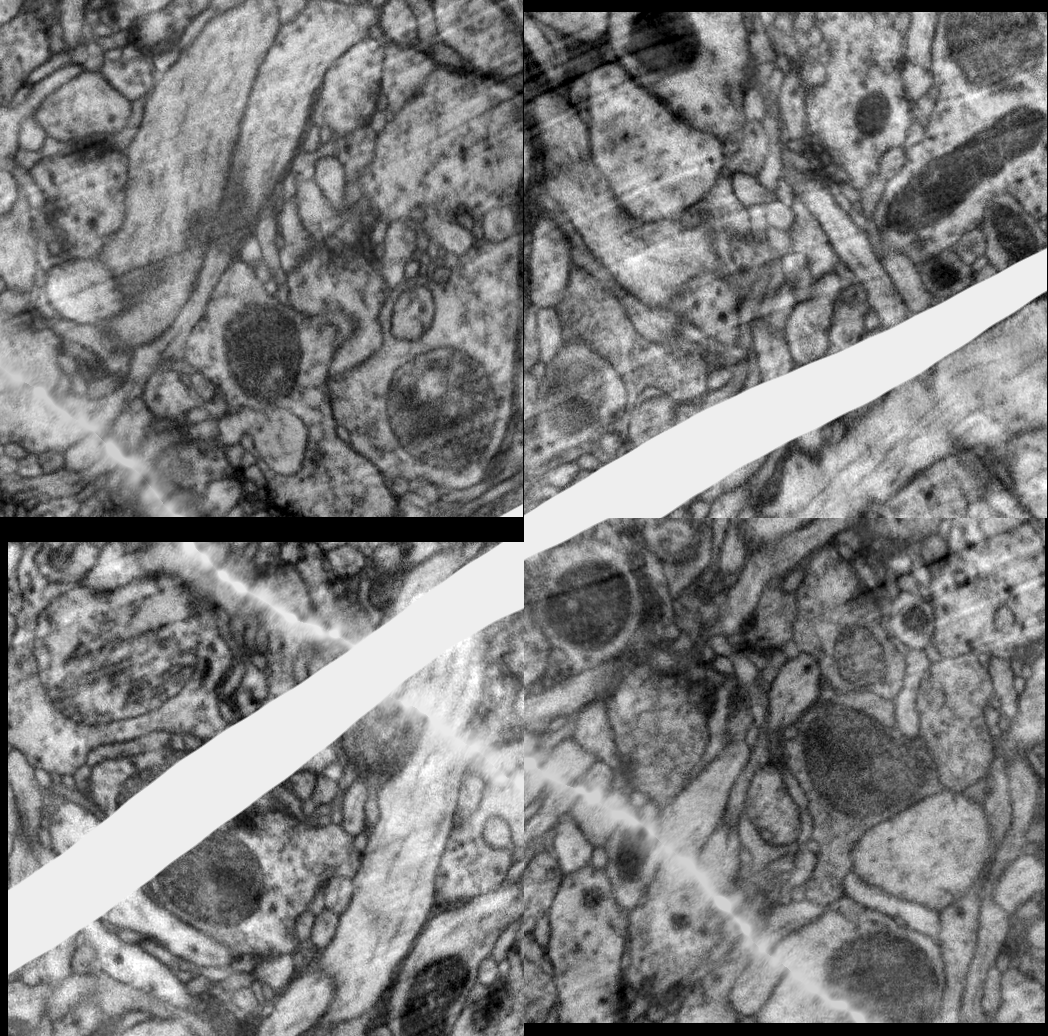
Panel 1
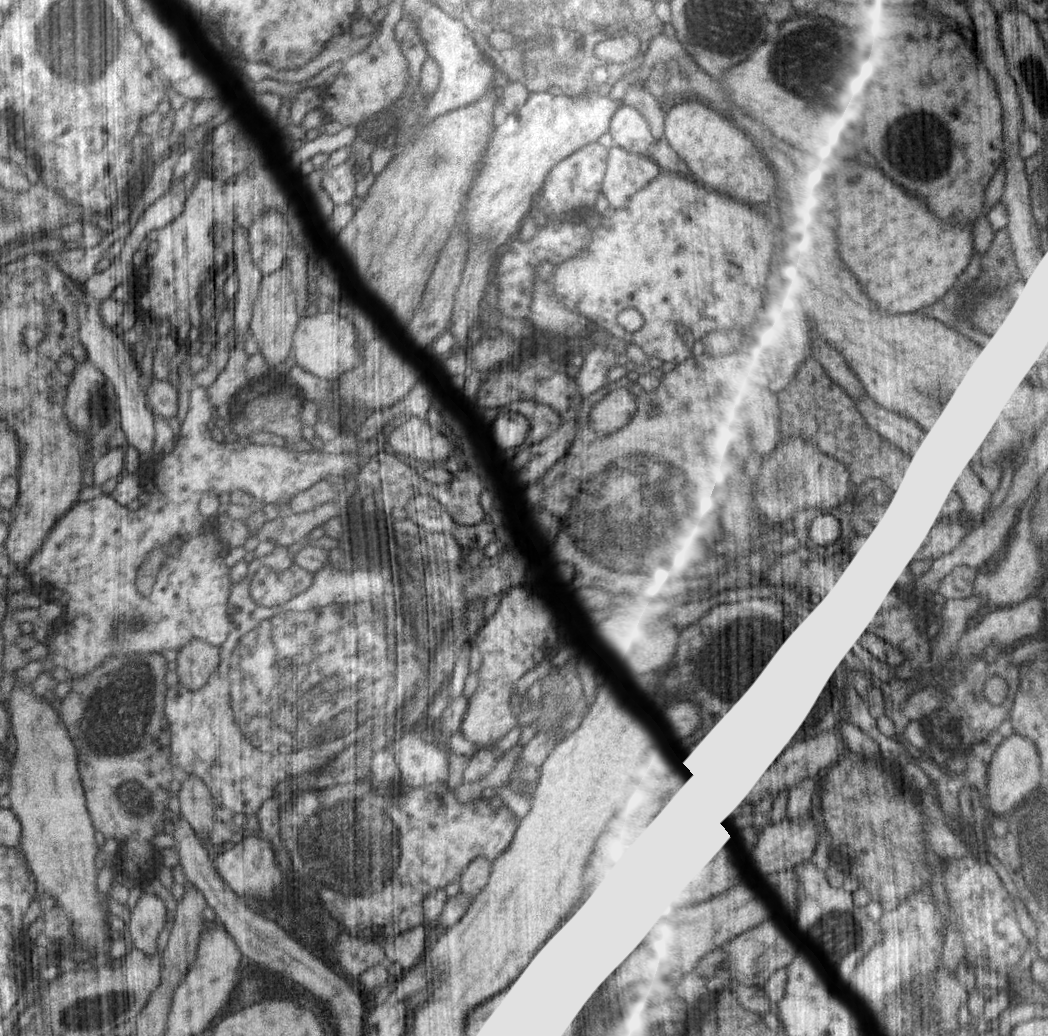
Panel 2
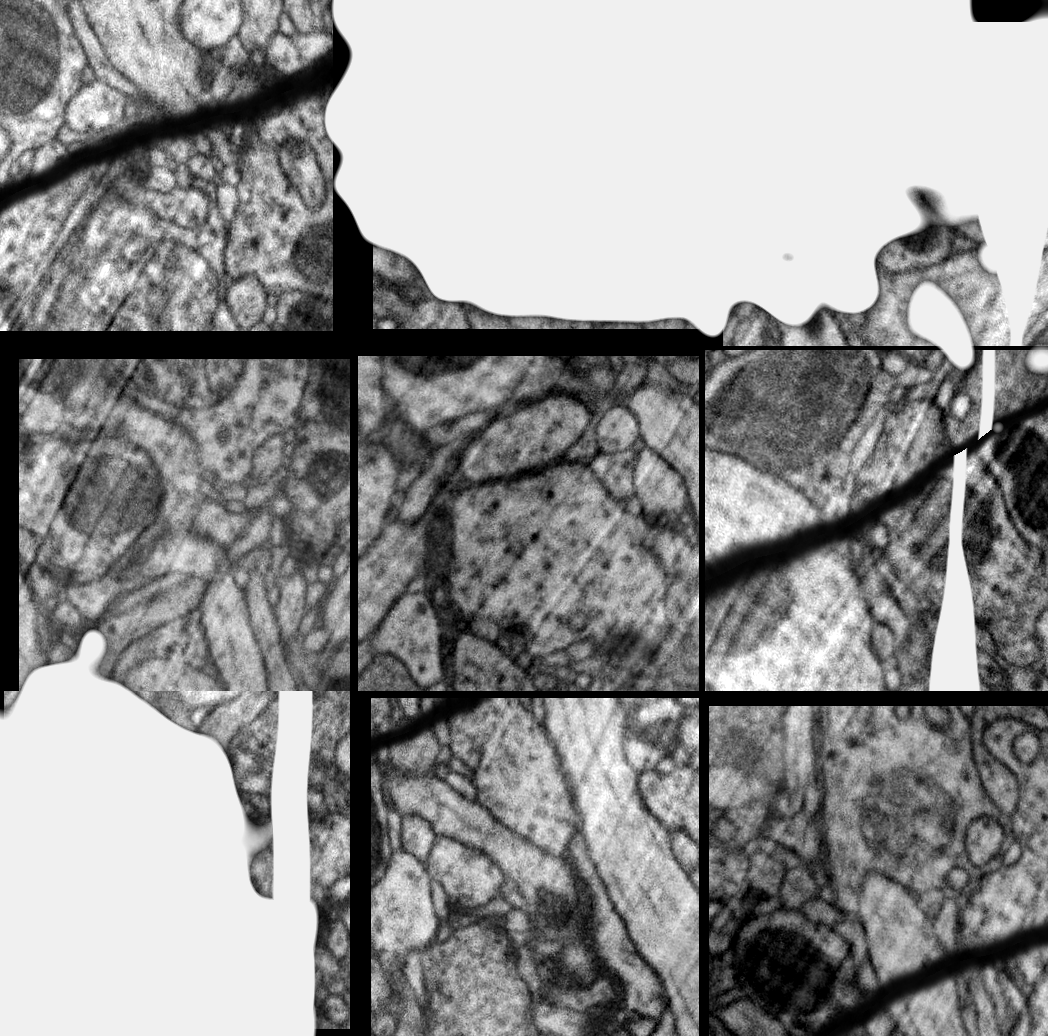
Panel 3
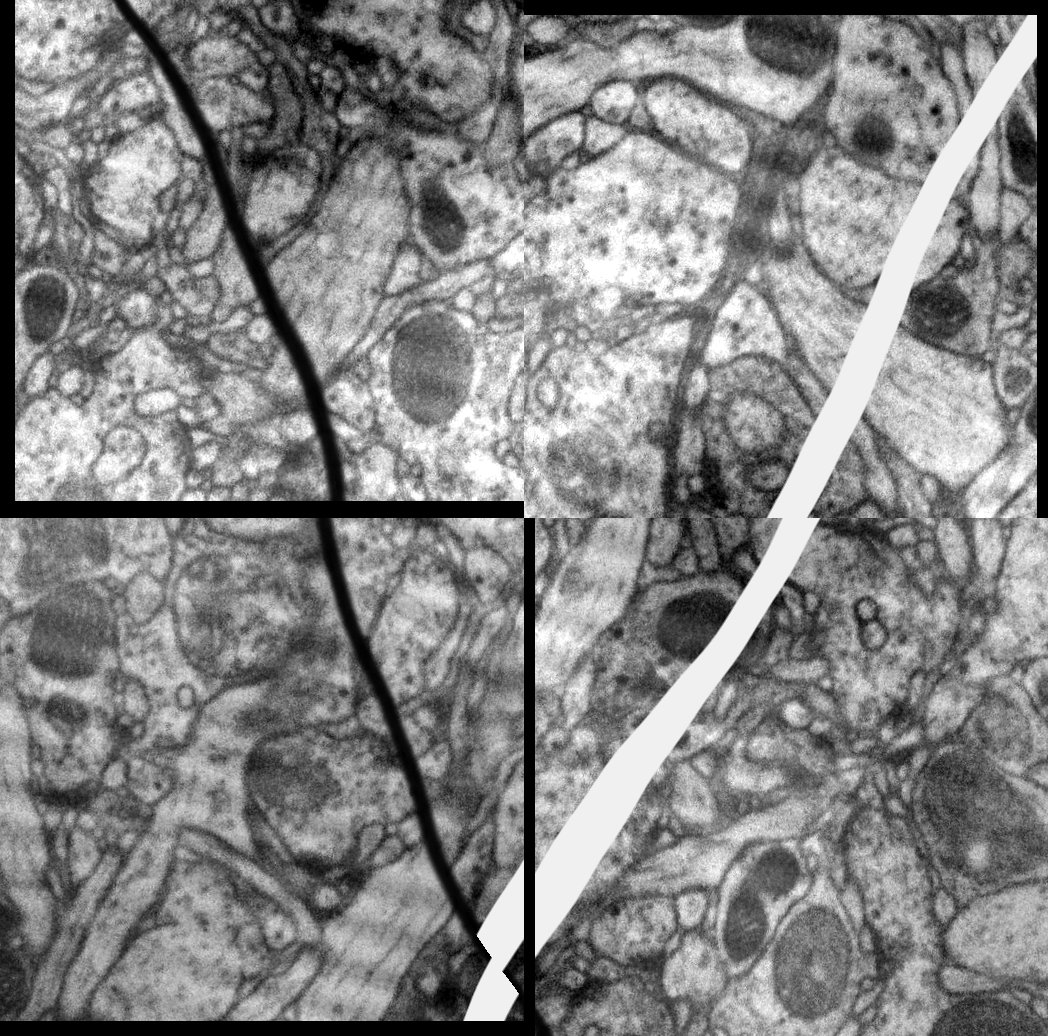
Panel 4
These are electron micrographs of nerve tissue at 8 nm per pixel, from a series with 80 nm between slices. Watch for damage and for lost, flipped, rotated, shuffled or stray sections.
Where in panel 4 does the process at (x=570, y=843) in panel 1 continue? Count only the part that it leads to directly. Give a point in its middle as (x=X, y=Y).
(x=691, y=908)

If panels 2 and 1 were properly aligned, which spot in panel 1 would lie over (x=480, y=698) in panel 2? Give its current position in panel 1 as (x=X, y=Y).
(x=271, y=678)

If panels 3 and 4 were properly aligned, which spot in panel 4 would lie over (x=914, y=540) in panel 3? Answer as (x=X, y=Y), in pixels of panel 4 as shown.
(x=836, y=984)

